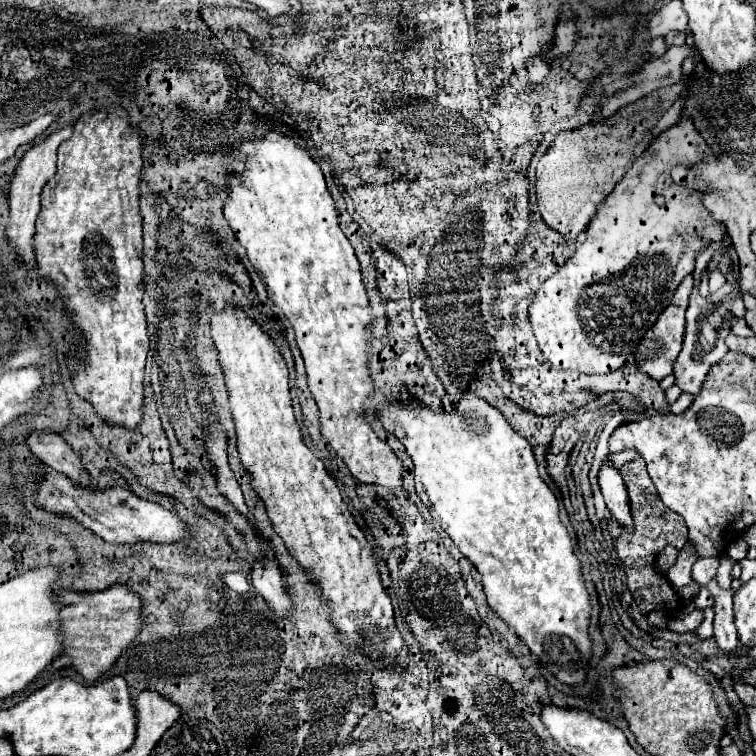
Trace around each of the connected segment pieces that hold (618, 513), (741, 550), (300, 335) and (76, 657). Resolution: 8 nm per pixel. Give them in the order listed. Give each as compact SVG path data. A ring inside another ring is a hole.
M600 468L598 472L598 484L604 494L606 506L612 514L612 518L626 530L634 532L634 520L630 516L630 504L628 504L628 494L626 486L622 482L622 476L616 468Z
M739 539L728 547L728 555L735 562L739 562L746 557L748 549L748 544L743 539Z
M272 130L266 134L266 138L250 140L246 136L244 144L240 146L240 154L232 156L228 168L240 172L244 180L230 182L230 196L224 206L224 216L234 230L238 242L246 248L250 264L256 268L258 274L264 276L270 300L284 312L294 328L296 344L306 364L308 388L320 410L322 434L328 438L330 446L338 452L338 456L344 460L356 480L386 488L400 488L402 462L366 422L364 404L366 398L374 394L374 382L368 368L372 306L366 294L354 248L338 226L336 206L326 188L320 166L310 158L304 148L296 146L284 134Z
M110 586L106 590L94 592L80 604L70 604L62 610L60 618L66 636L64 654L72 658L72 666L88 682L94 682L112 668L112 664L120 658L124 648L128 648L128 644L140 634L140 596L136 590L128 586Z

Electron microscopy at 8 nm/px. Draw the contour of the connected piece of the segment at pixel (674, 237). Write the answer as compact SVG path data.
M680 116L674 126L656 136L652 144L634 160L624 180L618 182L606 198L604 208L600 208L588 224L586 240L576 248L572 258L568 258L558 274L540 286L534 302L530 304L530 324L542 354L554 368L584 374L608 374L624 366L644 334L652 328L652 324L656 324L658 316L672 302L682 278L694 270L696 252L712 240L722 240L726 234L724 224L714 220L704 208L702 200L706 194L684 184L676 184L670 178L670 170L676 164L692 168L710 156L712 150L708 150L708 144L704 144L692 120Z

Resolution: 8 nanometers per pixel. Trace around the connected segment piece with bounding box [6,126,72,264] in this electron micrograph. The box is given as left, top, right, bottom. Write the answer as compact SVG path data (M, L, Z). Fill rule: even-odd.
M66 126L54 134L50 134L44 142L34 144L24 158L20 160L14 176L12 176L12 184L10 184L10 222L6 228L6 236L14 246L14 252L18 256L22 256L24 262L34 264L34 222L38 218L40 212L40 192L44 188L44 184L54 176L56 172L56 150L58 146L68 140L72 134L72 126Z

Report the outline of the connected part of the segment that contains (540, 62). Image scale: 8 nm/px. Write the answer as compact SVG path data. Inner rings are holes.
M536 56L536 58L532 58L530 62L528 62L528 74L530 74L530 82L534 82L534 84L538 84L538 82L542 82L544 80L544 76L548 74L548 58L544 58L544 56Z

